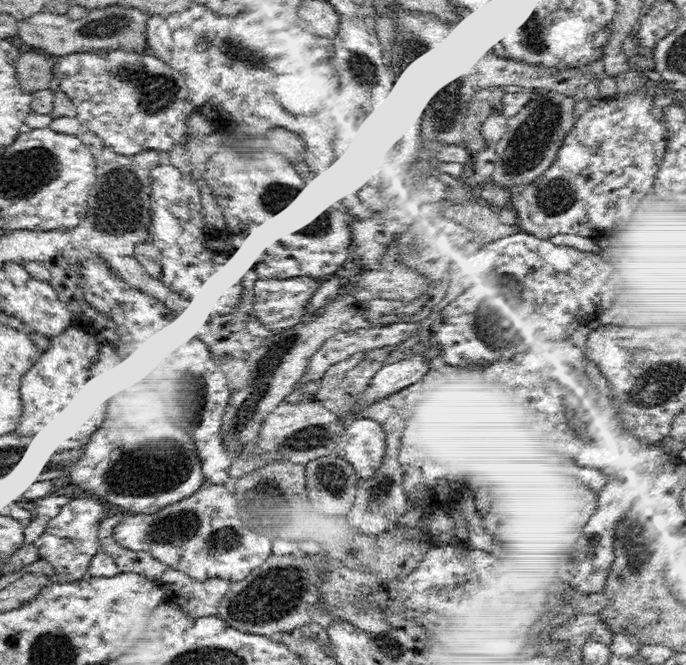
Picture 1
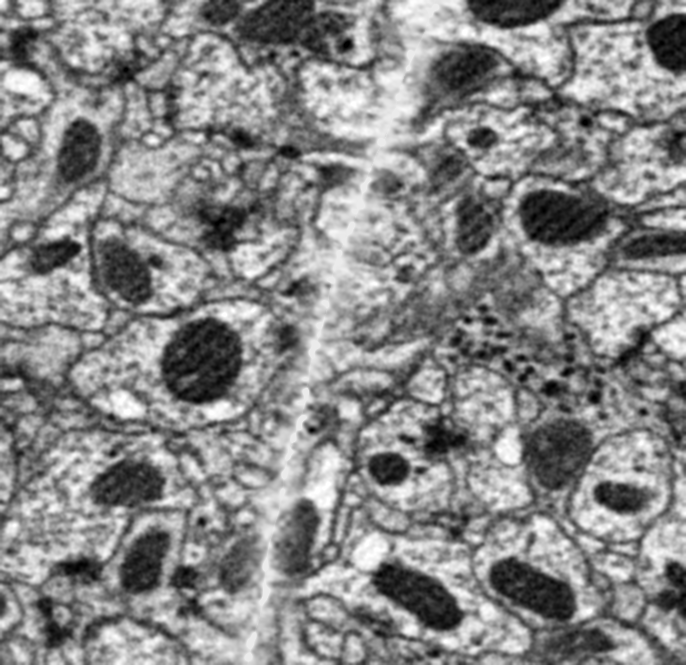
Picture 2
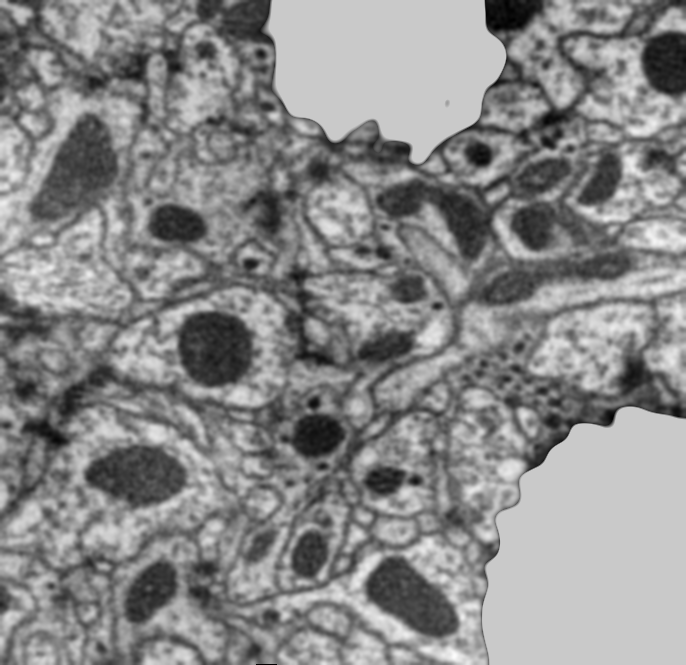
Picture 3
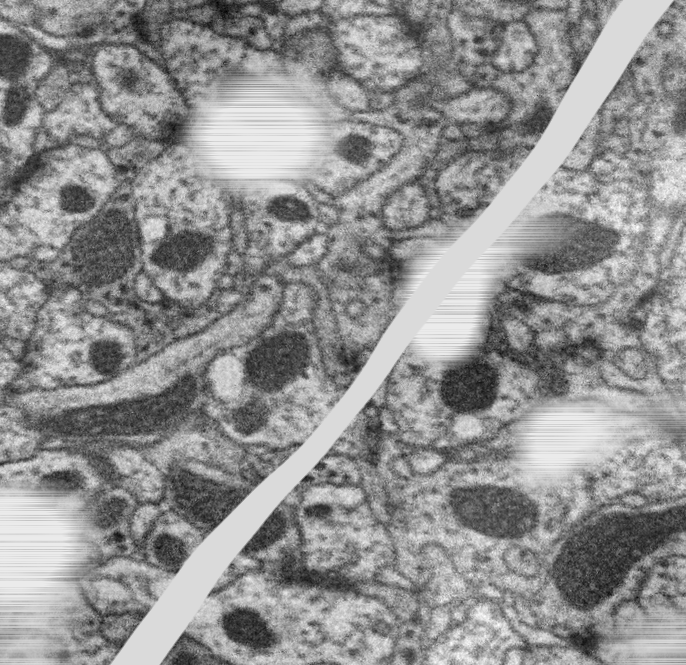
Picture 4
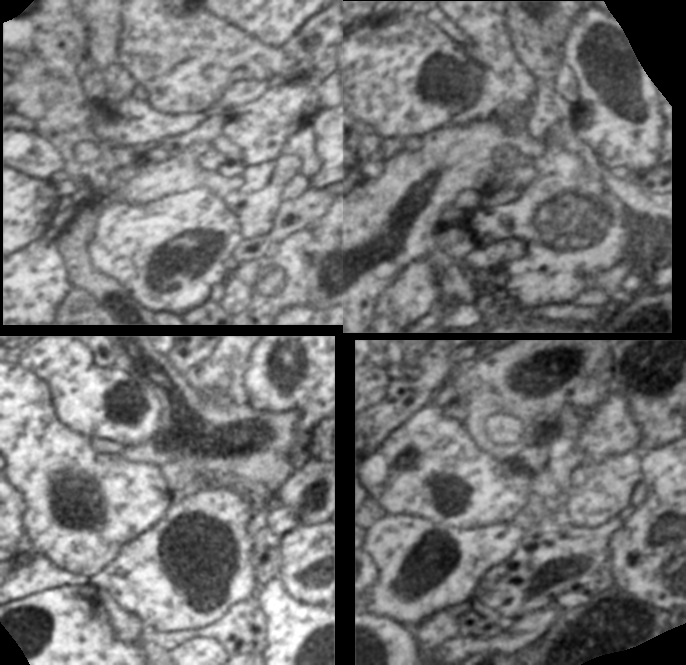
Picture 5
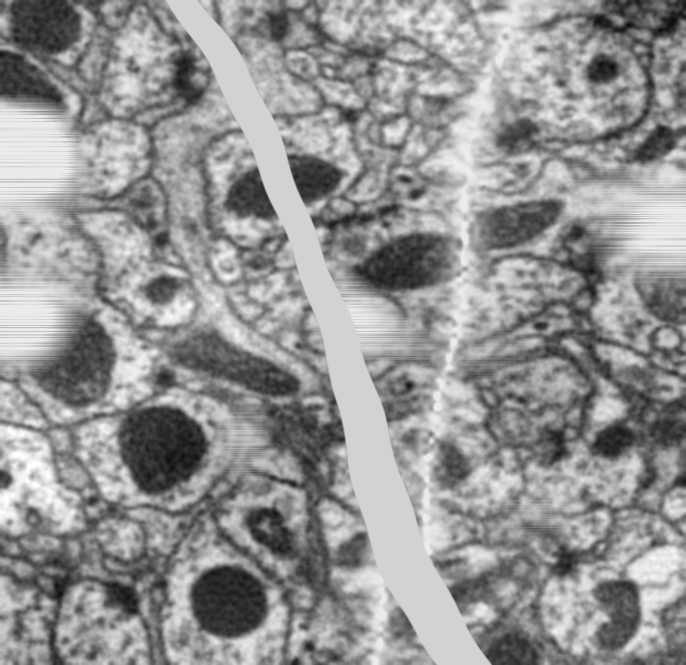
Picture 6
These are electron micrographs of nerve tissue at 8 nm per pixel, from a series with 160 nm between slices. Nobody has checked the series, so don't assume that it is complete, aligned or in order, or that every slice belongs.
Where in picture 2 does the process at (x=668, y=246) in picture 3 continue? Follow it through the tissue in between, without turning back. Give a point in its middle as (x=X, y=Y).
(x=676, y=220)

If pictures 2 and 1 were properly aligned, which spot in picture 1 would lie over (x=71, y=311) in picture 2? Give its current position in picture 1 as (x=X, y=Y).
(x=612, y=346)

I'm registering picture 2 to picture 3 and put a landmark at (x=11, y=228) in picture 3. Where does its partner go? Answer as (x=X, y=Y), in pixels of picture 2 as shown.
(x=4, y=232)

